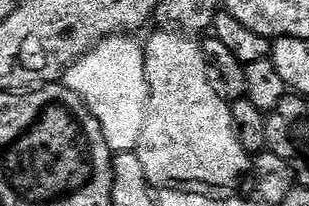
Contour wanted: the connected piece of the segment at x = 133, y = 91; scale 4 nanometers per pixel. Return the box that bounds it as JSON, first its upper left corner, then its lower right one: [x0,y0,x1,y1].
[63,34,149,154]

